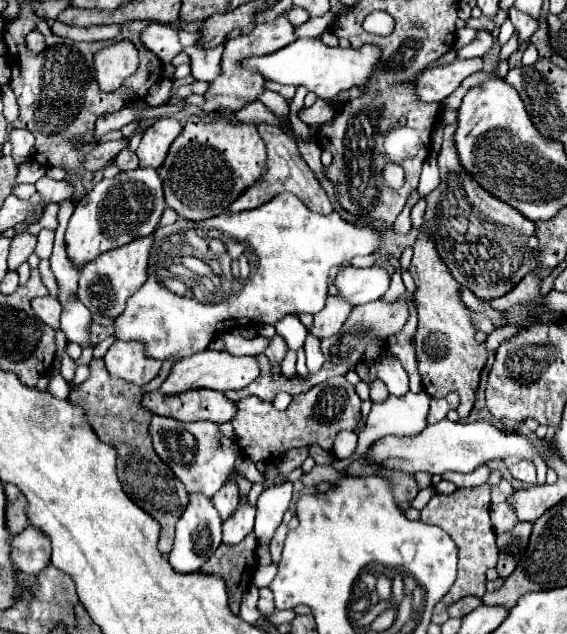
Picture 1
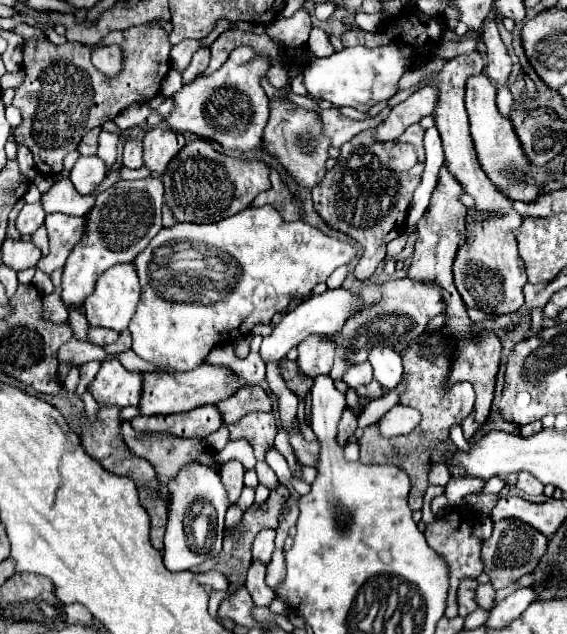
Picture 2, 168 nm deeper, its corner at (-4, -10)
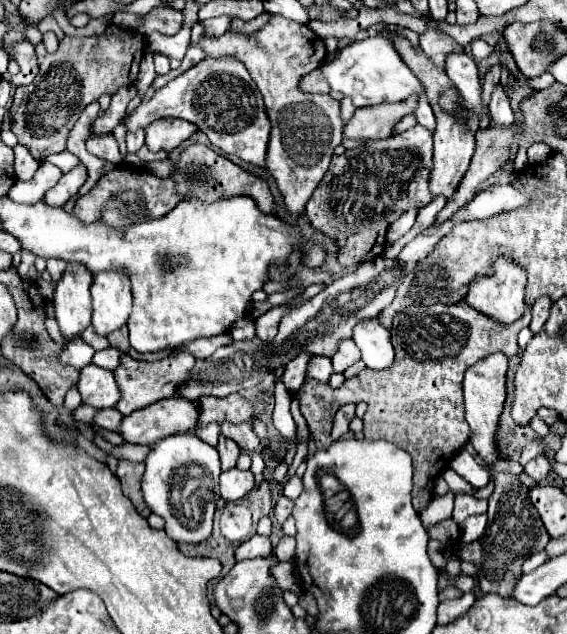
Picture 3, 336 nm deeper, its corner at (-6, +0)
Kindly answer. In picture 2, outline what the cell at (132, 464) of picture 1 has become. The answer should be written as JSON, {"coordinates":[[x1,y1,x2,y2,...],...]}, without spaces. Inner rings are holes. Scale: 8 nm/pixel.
{"coordinates":[[99,408,95,422,89,422,89,418,83,416,83,420,81,420,81,442,83,442,83,448,87,450,87,454,93,456,95,460,99,460,103,464,103,468,107,468,113,474,133,478,137,492,139,492,139,502,151,518,153,548,157,548,161,552,163,550,165,524,167,524,167,510,169,510,169,490,165,488,165,482,161,482,157,478,157,474,153,472,153,466,147,460,133,456,133,452,129,452,129,448,125,448,125,442,121,440,123,420,119,418,119,414,121,414,121,408]]}

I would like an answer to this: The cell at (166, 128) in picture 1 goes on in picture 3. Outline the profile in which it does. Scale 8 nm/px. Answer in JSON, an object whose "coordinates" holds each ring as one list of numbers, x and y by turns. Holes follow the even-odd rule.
{"coordinates":[[159,118,155,122,151,122,151,126,145,128,145,144,149,146,149,150,157,152,157,150,175,150,177,146,181,146,185,140,191,138,191,134,197,132,197,126,183,120,183,118]]}

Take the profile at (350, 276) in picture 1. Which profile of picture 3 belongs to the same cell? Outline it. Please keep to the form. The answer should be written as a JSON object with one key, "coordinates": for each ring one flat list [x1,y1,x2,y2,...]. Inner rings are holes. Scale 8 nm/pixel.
{"coordinates":[[249,317,239,319,234,323,230,334,235,341,250,340,256,336,254,321]]}

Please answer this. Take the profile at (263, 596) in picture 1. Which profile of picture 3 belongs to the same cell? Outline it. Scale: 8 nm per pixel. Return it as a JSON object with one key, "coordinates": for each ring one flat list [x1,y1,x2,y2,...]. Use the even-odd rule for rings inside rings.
{"coordinates":[[255,534,255,536,251,536,249,540,245,540,245,542,235,550,235,558,237,558,237,560,261,558,261,556,267,556,269,552,273,552,269,538]]}

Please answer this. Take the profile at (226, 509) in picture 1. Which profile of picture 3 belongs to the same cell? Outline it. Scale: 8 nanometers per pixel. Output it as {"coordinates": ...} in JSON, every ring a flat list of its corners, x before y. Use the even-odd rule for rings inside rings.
{"coordinates":[[221,434,221,436,219,436,217,450,219,450,219,458,221,458,221,466,223,466,223,470,231,470,231,468,235,468,235,462,237,462,237,458,239,458,239,454,241,454,239,446,237,446,231,438,227,438,227,436]]}

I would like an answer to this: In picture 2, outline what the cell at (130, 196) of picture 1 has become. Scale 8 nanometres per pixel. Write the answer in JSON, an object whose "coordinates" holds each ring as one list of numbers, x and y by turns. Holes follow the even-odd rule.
{"coordinates":[[155,176,135,182,121,180,97,196,93,210,89,212,89,216,85,216,85,236,73,246,73,252,69,254,63,268,61,298,65,306,79,308,81,302,93,292,97,278,107,268,121,262,133,262,133,258,137,258,137,254,145,250,149,240,163,228,161,208,163,184]]}

